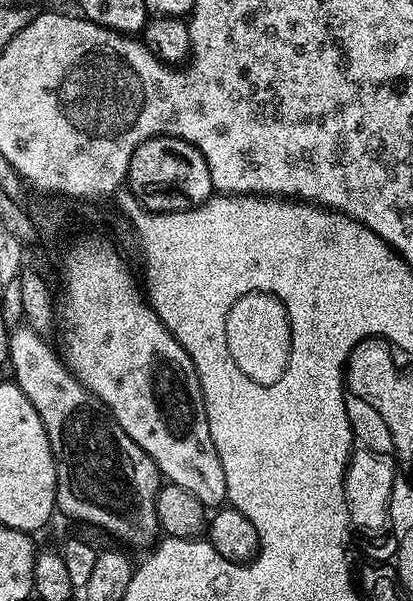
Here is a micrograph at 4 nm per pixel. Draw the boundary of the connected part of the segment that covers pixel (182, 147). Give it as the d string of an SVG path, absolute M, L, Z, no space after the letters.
M165 135L142 141L142 145L134 149L126 187L132 190L132 199L148 211L188 211L202 205L214 194L210 169L199 149L178 137Z

